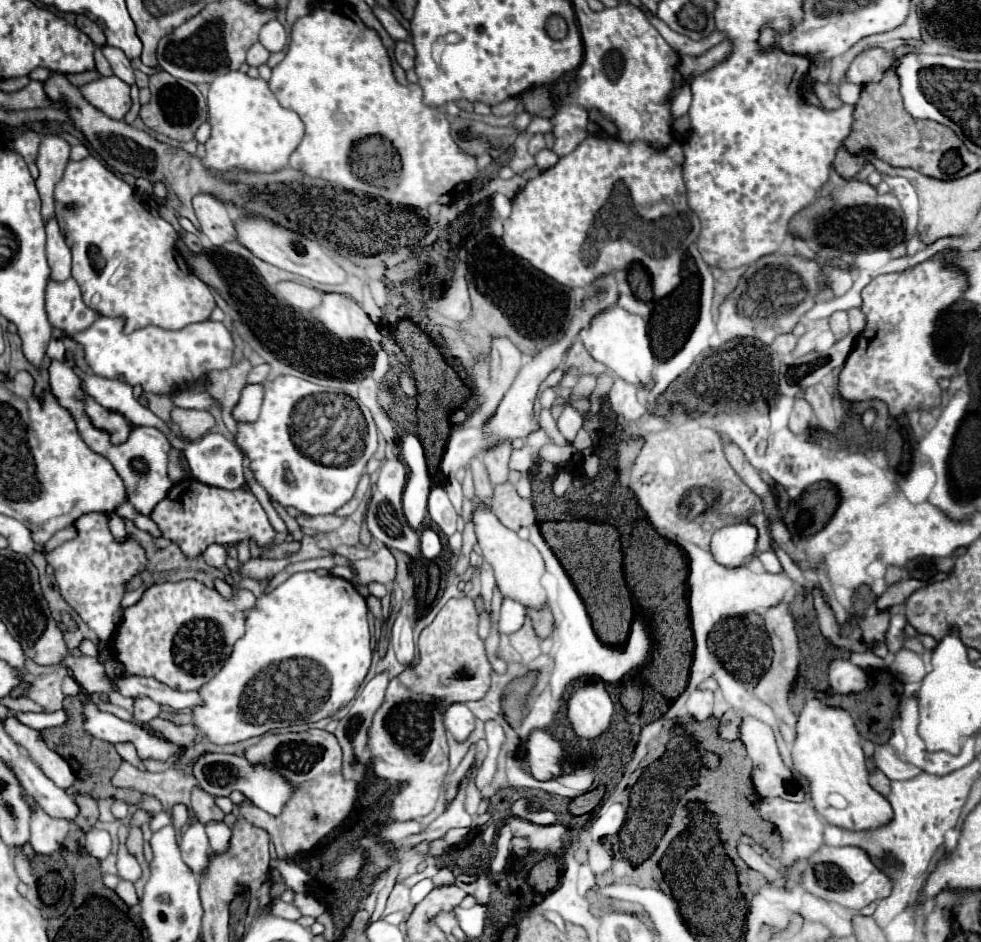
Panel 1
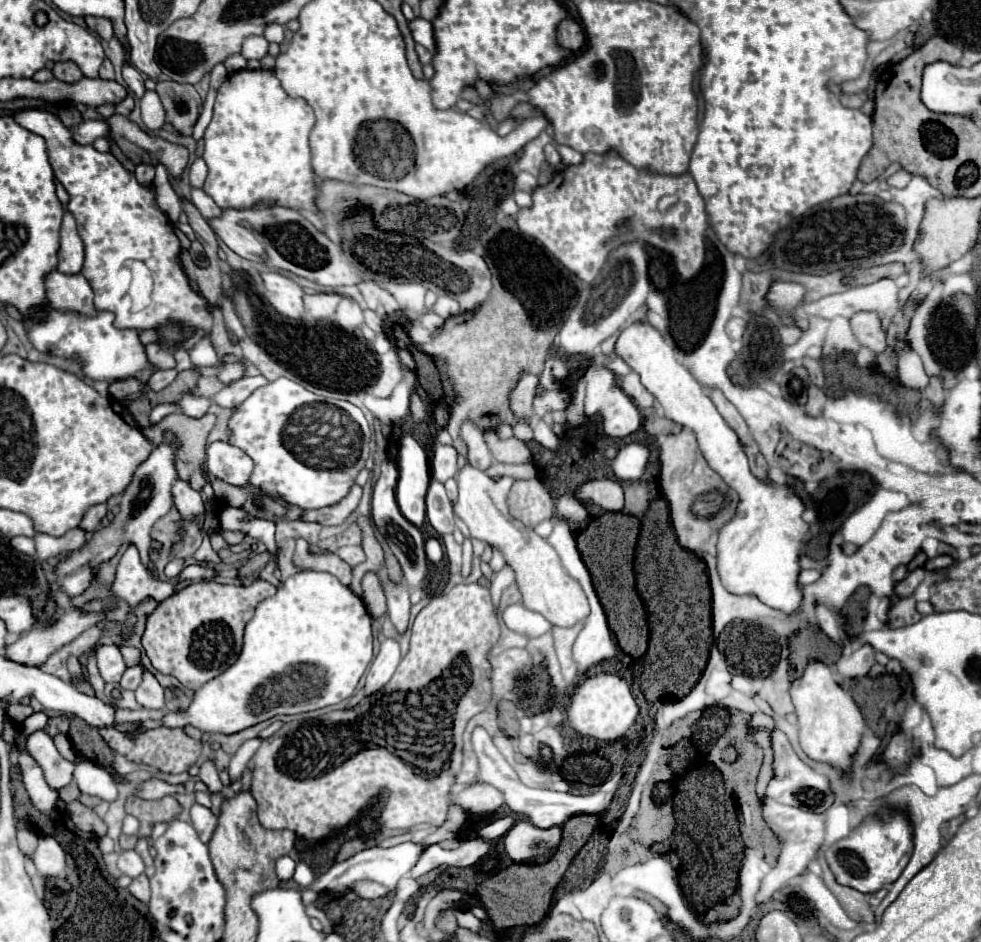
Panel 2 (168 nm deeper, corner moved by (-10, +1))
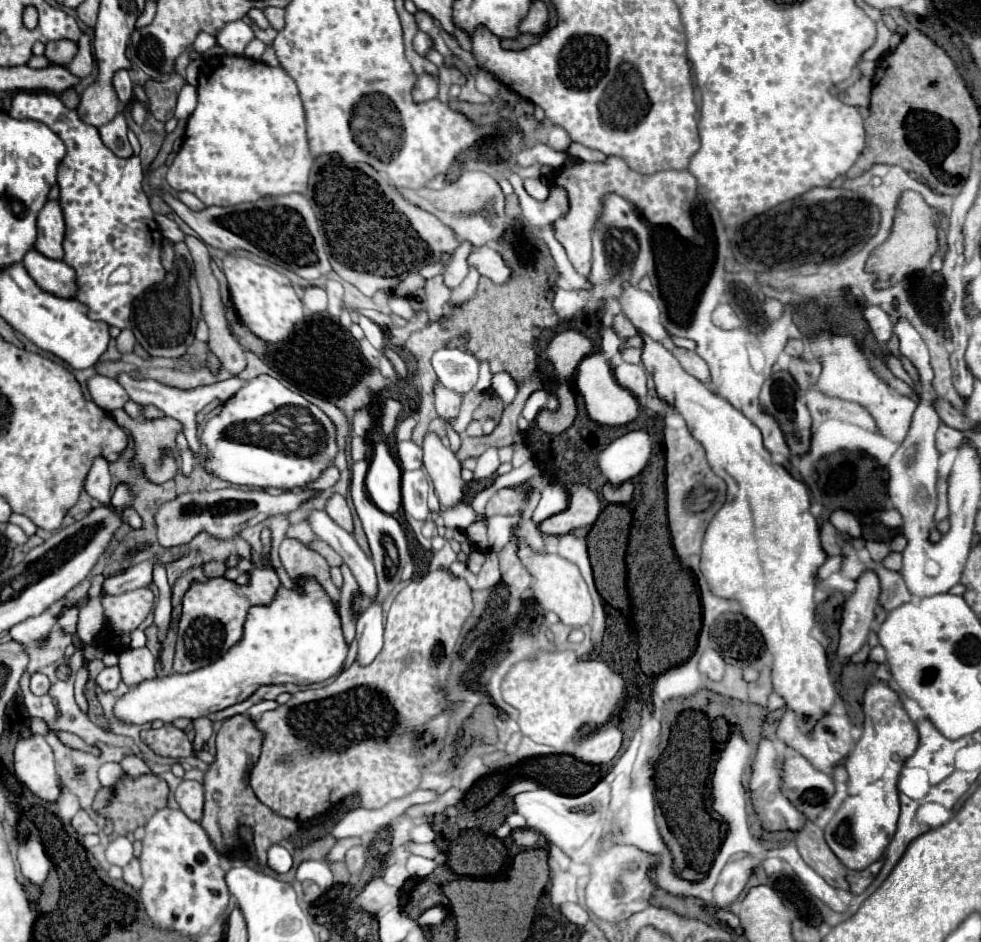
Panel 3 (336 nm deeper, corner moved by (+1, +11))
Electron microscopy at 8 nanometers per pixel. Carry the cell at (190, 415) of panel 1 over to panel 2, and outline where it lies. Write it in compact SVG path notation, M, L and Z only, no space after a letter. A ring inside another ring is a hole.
M168 414L160 424L154 424L154 426L148 426L148 428L142 428L144 436L154 444L154 446L160 446L164 442L164 434L166 432L172 432L176 442L178 442L178 448L176 448L176 458L174 458L174 464L176 464L176 472L178 472L178 478L180 480L190 480L192 486L196 490L200 490L206 482L200 466L204 464L206 460L206 438L210 434L210 430L214 428L214 422L216 422L216 416L214 414L206 414L204 418L186 418L184 414Z

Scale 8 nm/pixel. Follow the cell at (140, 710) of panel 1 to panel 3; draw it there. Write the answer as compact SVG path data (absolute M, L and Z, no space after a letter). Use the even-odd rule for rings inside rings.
M147 648L121 652L119 668L121 668L121 678L129 688L141 684L143 680L155 678L155 658Z

